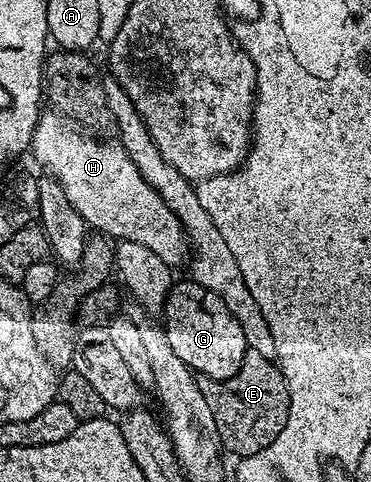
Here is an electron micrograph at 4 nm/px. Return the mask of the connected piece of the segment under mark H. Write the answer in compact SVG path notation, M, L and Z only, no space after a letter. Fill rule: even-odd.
M55 112L42 113L33 139L37 148L32 157L48 175L61 185L69 202L81 215L88 227L113 240L137 242L158 254L170 267L186 261L189 254L188 238L180 220L158 192L139 174L121 145L97 142L79 134Z

